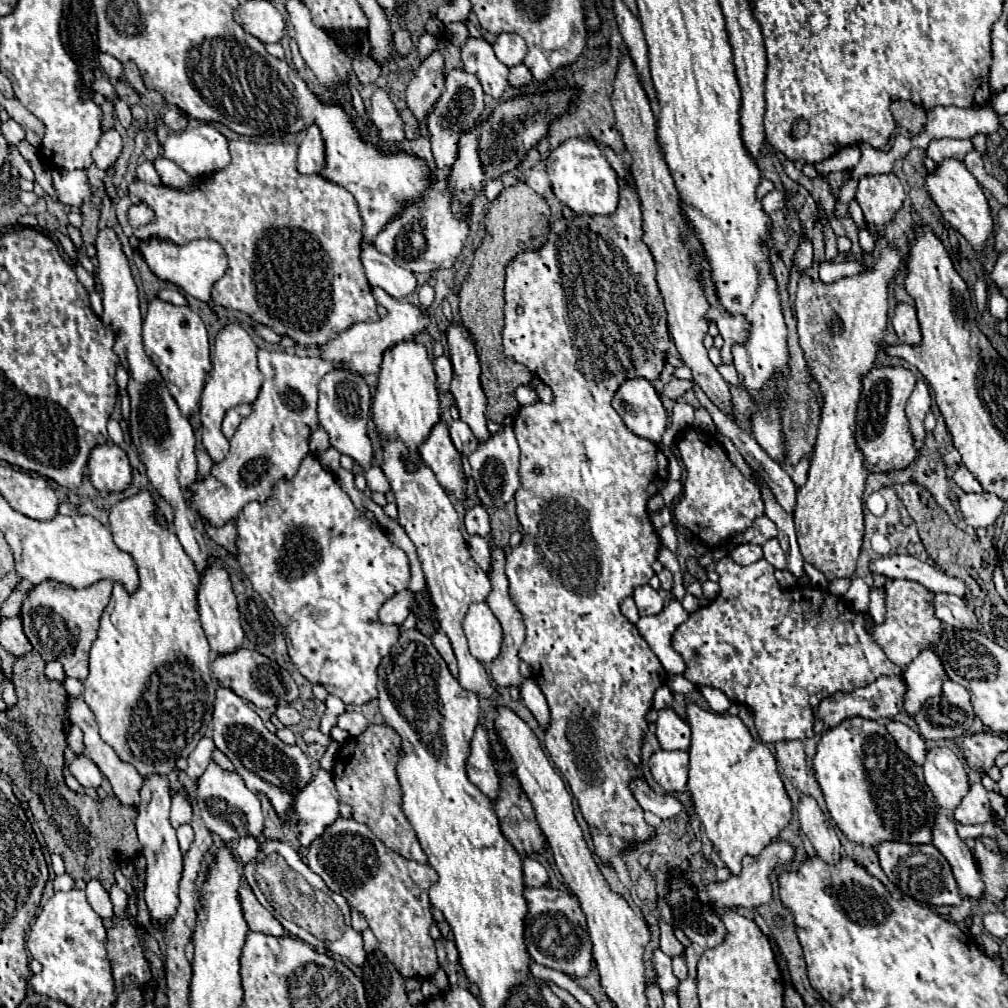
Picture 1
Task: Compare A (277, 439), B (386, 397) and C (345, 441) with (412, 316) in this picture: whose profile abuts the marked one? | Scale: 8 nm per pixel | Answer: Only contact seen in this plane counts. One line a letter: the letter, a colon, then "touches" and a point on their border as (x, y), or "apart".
A: touches (333, 360)
B: touches (389, 349)
C: touches (354, 371)

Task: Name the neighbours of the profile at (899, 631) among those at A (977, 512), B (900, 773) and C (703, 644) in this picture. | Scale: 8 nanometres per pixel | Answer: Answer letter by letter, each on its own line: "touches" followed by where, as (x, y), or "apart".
A: apart
B: apart
C: touches (881, 648)

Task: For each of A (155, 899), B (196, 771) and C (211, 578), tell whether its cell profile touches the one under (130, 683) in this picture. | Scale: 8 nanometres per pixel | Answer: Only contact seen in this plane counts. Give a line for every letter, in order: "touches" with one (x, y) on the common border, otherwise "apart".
A: touches (156, 775)
B: touches (194, 747)
C: touches (200, 617)

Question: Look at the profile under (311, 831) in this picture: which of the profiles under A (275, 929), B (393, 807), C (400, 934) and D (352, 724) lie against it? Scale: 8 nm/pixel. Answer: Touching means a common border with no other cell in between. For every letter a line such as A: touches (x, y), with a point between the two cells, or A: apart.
A: apart
B: touches (335, 787)
C: touches (323, 831)
D: apart

